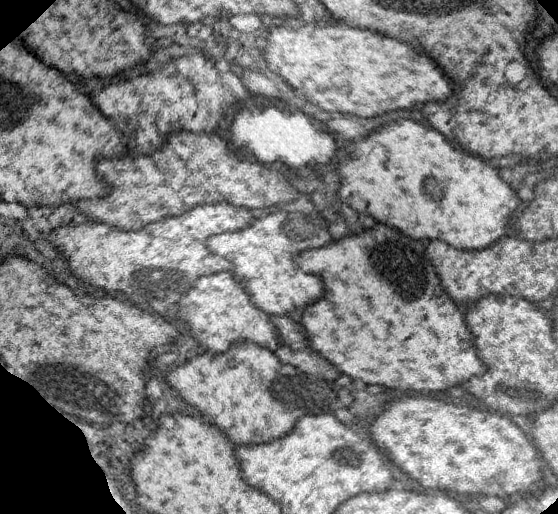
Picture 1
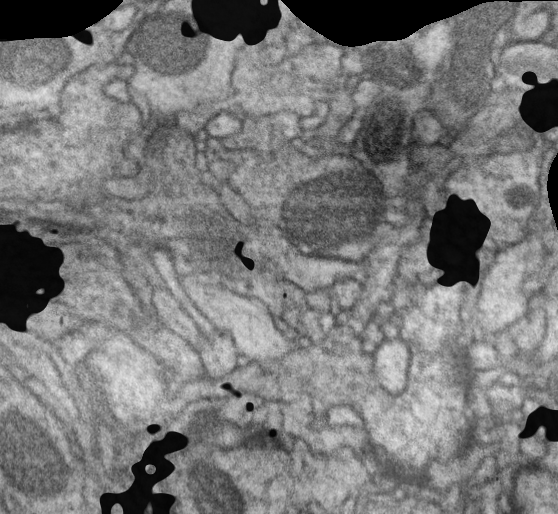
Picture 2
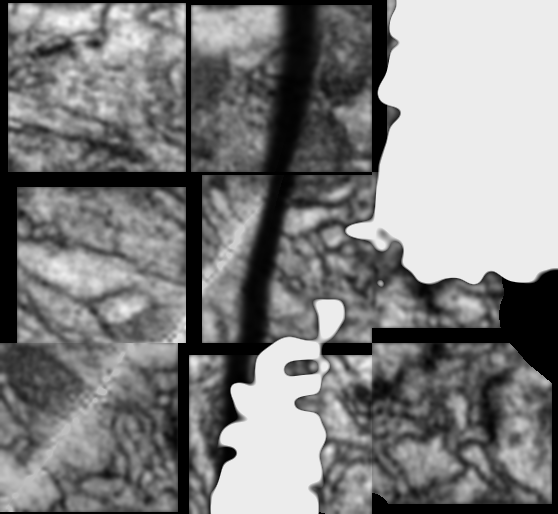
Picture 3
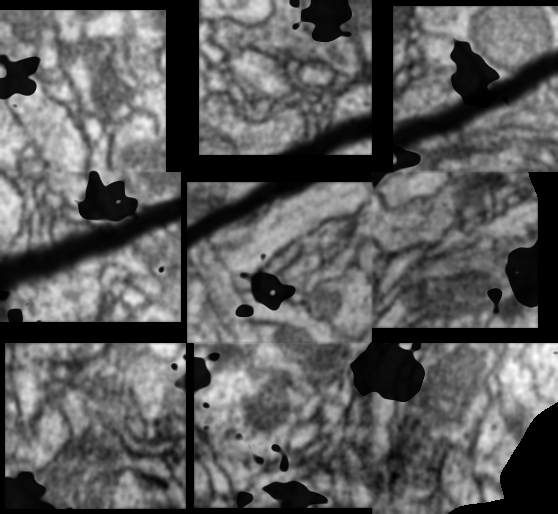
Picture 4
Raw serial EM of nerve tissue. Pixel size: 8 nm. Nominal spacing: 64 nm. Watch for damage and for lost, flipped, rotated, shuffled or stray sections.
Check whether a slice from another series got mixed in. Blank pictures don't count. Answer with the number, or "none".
1

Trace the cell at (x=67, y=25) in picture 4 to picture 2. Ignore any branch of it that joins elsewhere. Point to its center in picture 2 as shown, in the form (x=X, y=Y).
(x=429, y=49)

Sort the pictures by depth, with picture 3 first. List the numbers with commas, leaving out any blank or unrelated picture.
3, 2, 4

